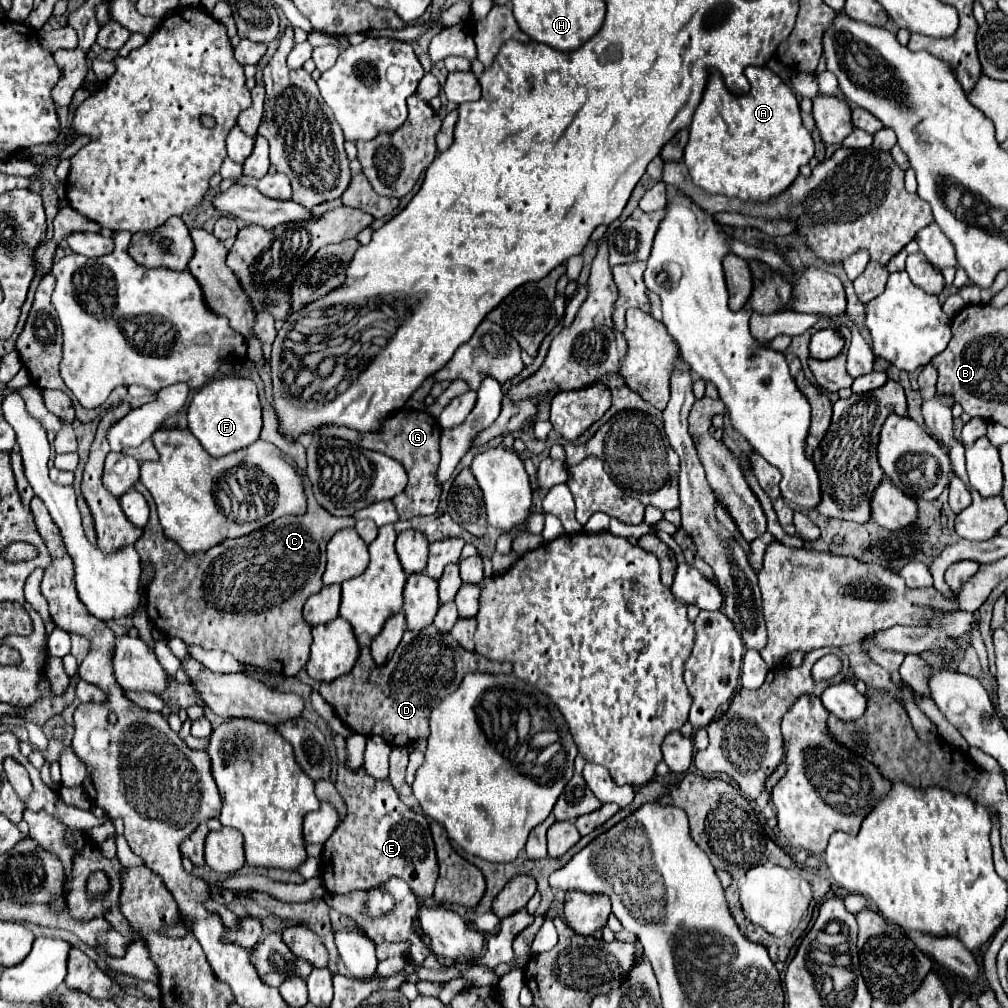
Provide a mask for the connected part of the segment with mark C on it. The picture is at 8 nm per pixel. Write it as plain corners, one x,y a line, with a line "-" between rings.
303,479
307,485
307,501
309,509
305,515
291,515
281,517
263,529
257,529
249,535
237,539
225,539
219,545
211,547
203,553
187,555
177,543
165,537
155,503
148,490
141,484
135,483
133,489
140,492
149,503
151,515
149,523
143,529
143,537
135,543
137,553
141,555
141,563
149,563
155,569
155,579
147,589
149,599
149,621
151,625
167,637
179,637
185,643
199,645
203,649
221,649
231,653
239,663
251,663
271,675
285,675
293,677
299,669
305,667
309,659
309,645
311,645
311,627
307,627
303,619
303,603
309,595
321,591
323,587
323,571
325,571
325,547
329,539
345,529
353,527
353,517
333,517
329,511
317,505
309,479

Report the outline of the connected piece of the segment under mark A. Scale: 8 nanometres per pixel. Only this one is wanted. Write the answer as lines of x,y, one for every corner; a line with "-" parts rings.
747,67
751,91
747,95
731,95
721,81
721,73
711,69
703,99
693,115
689,127
689,141
685,147
685,163
695,185
709,193
739,197
743,201
767,201
785,191
799,175
799,167
807,165
815,153
811,133
803,127
799,103
789,85
781,81
767,67

